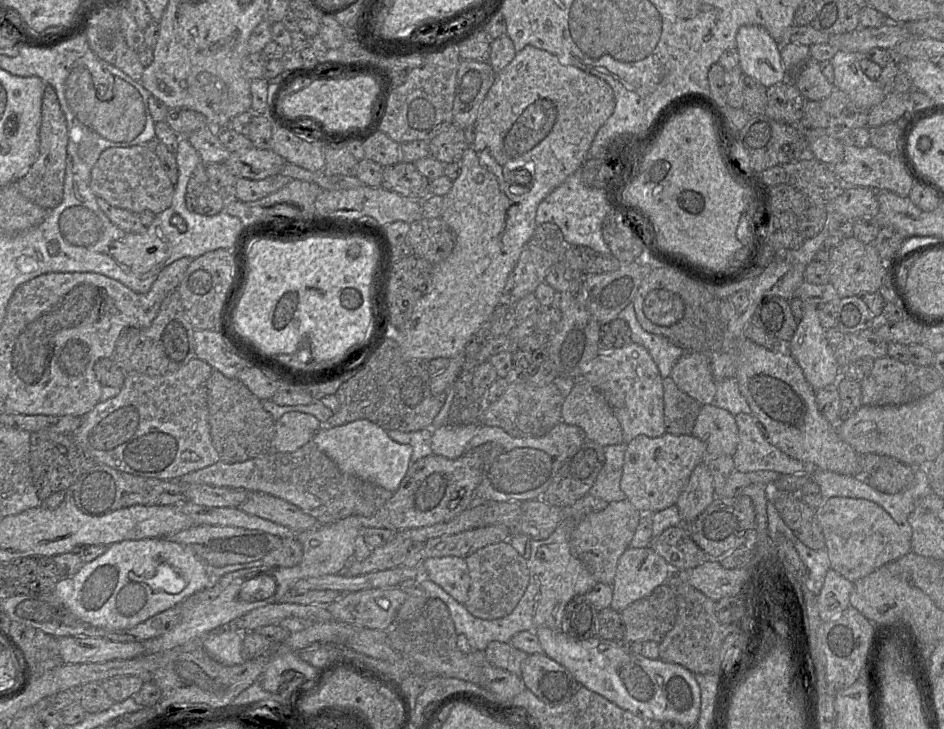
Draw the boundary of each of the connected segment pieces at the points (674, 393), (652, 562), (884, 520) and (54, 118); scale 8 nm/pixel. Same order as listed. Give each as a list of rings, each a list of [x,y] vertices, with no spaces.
[[[670,376],[663,378],[664,422],[666,432],[692,434],[701,404],[681,391]]]
[[[628,547],[620,556],[612,586],[611,608],[617,612],[644,598],[672,573],[666,560],[650,547]]]
[[[831,497],[817,509],[831,568],[843,577],[856,582],[883,565],[911,551],[911,542],[899,525],[878,504],[849,497]]]
[[[51,85],[45,86],[42,97],[39,139],[38,158],[15,182],[17,182],[18,189],[25,198],[45,210],[52,210],[63,199],[68,131],[65,115],[60,107],[57,94]]]

